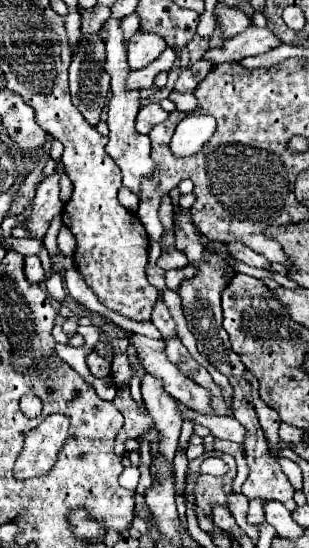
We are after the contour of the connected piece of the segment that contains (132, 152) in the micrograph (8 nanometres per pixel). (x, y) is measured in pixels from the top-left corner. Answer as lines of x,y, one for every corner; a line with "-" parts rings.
108,18
104,22
104,28
108,30
108,42
106,42
106,72
112,76
112,100
108,106
108,128
110,128
110,140
106,144
106,152
108,156
112,156
112,160
120,166
122,176
124,176
124,186
128,190
132,190
134,194
140,196
140,184
144,178
150,178
156,170
156,162
150,158
150,138
146,134
138,134
134,128
134,120
138,114
138,106
140,106
140,92
126,90
126,78
130,74
128,62
126,62
126,48
122,42
122,30
120,30
120,20

